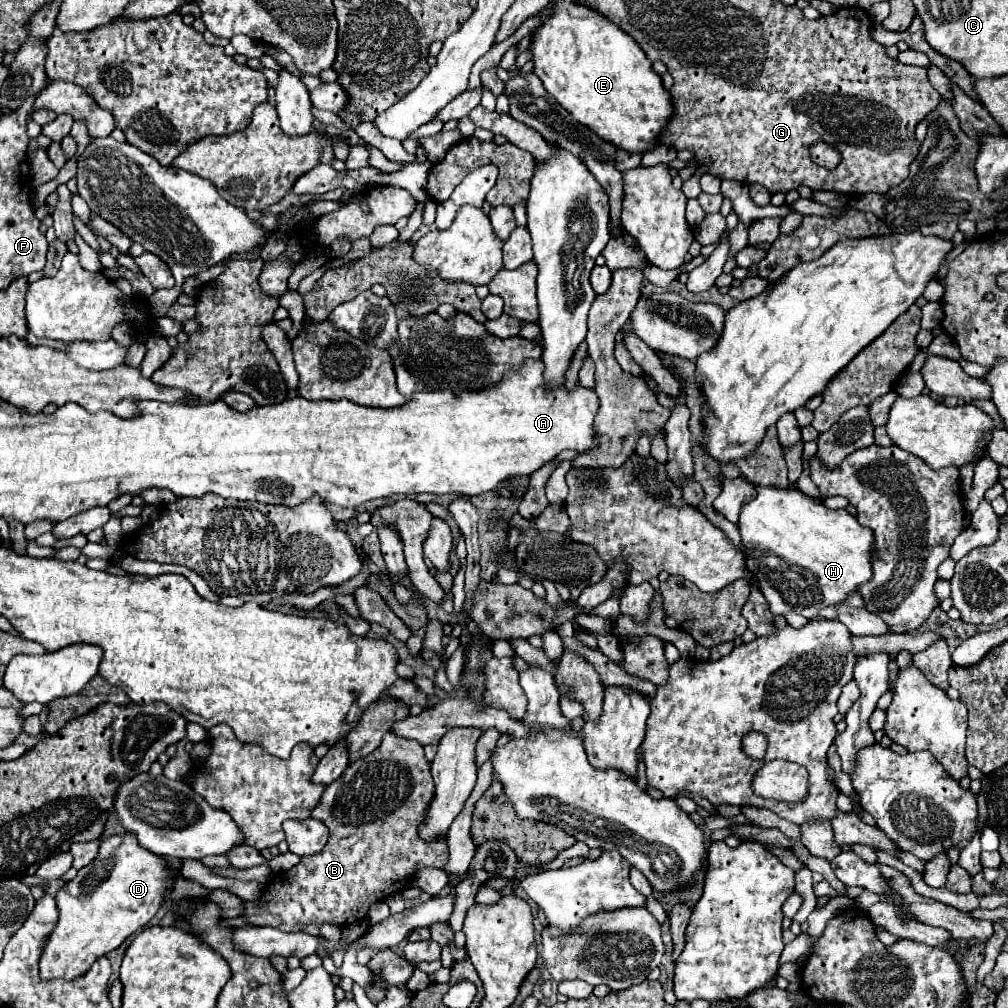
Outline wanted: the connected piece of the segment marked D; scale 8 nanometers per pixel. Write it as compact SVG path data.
M133 832L103 840L97 858L57 892L59 922L39 962L41 978L73 980L85 974L93 960L119 948L157 914L165 892L173 890L175 878L169 872L169 862L139 846Z

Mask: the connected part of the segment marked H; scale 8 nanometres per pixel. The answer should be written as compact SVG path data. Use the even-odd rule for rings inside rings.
M757 486L757 498L741 508L739 534L747 550L747 568L757 578L773 614L785 616L787 612L795 612L807 620L815 620L821 608L843 602L849 592L857 592L859 584L871 580L873 532L861 526L847 510L831 510L821 500L813 500L797 488Z

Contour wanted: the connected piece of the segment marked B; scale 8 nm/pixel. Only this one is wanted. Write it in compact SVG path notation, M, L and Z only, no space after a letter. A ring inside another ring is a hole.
M393 732L385 734L381 746L365 756L365 760L357 760L347 766L343 776L325 788L319 804L313 808L311 816L325 822L329 828L329 842L325 848L319 854L303 856L295 868L279 872L273 882L263 888L257 906L255 902L243 902L241 916L253 926L271 926L285 932L299 932L301 924L355 924L367 916L373 902L403 892L415 868L443 868L449 858L447 842L441 840L441 844L425 844L417 836L417 824L421 824L425 808L429 806L429 800L433 800L433 778L429 770L431 764L417 740L409 740Z

